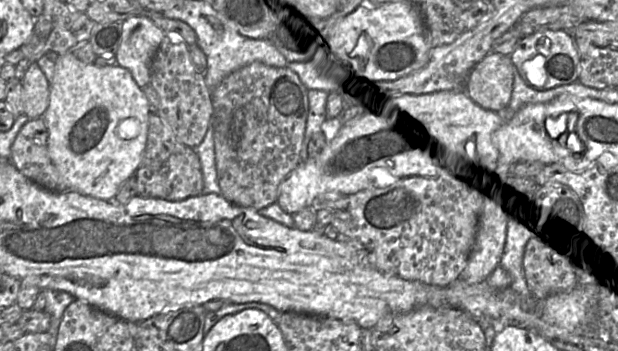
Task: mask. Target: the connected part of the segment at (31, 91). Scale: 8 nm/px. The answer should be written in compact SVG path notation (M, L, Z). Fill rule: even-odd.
M29 63L21 80L24 115L28 119L43 117L49 103L49 82L36 63Z

